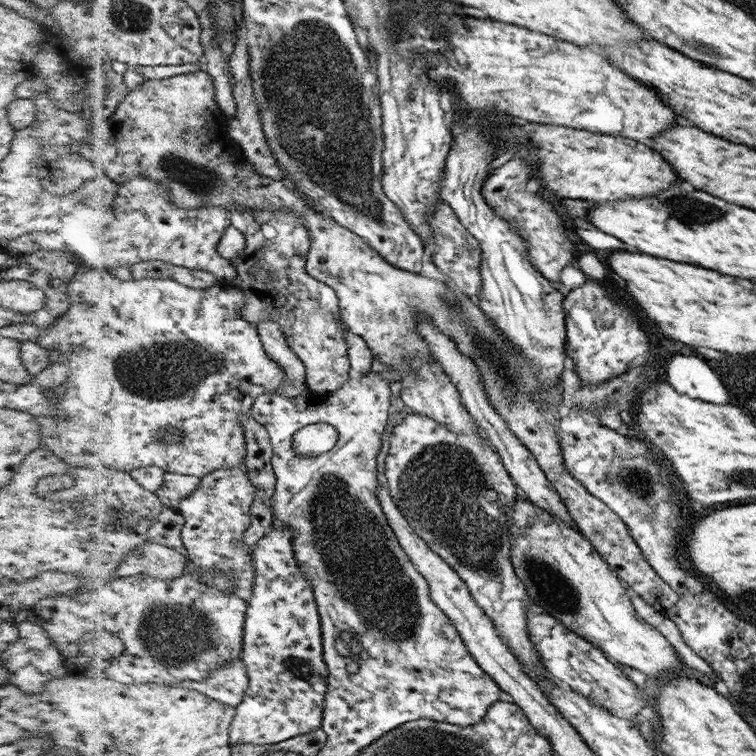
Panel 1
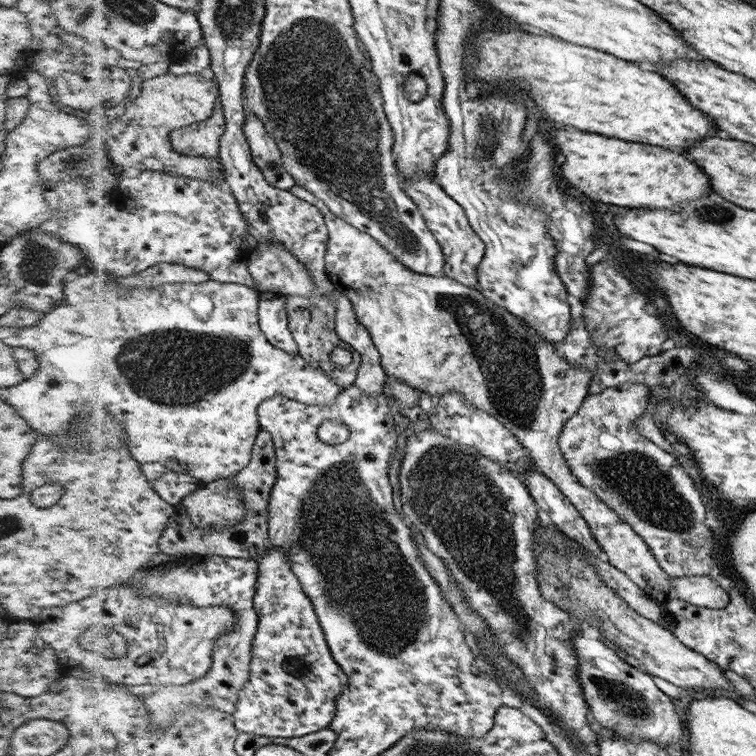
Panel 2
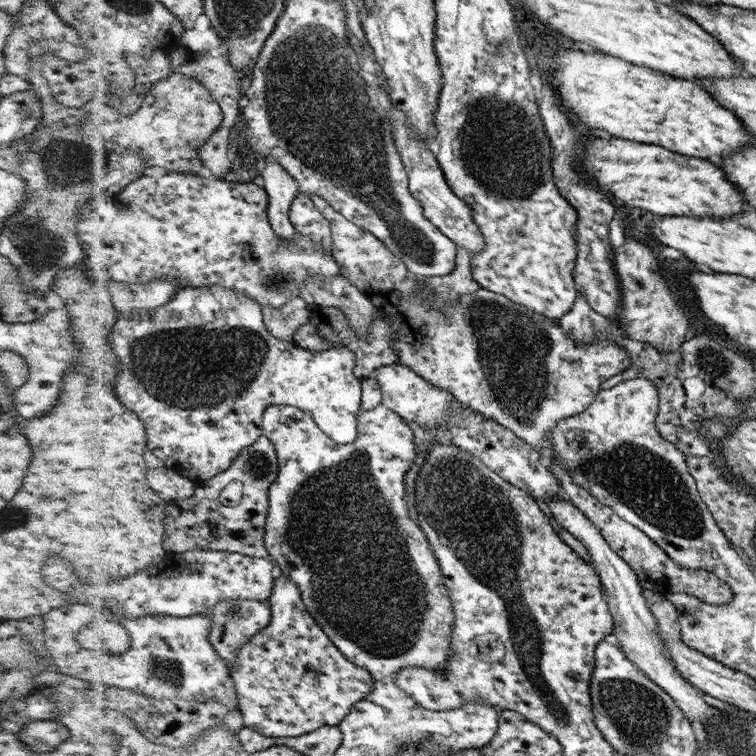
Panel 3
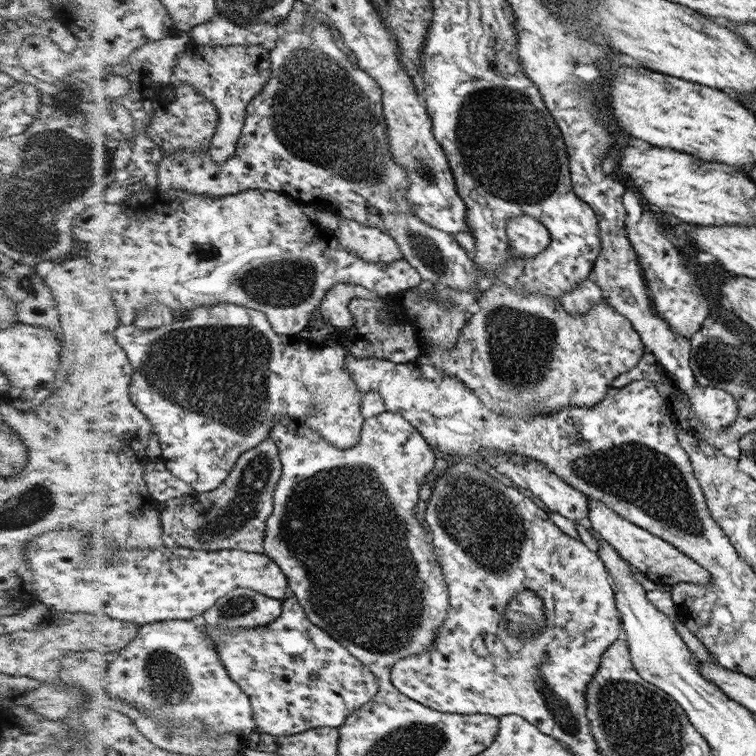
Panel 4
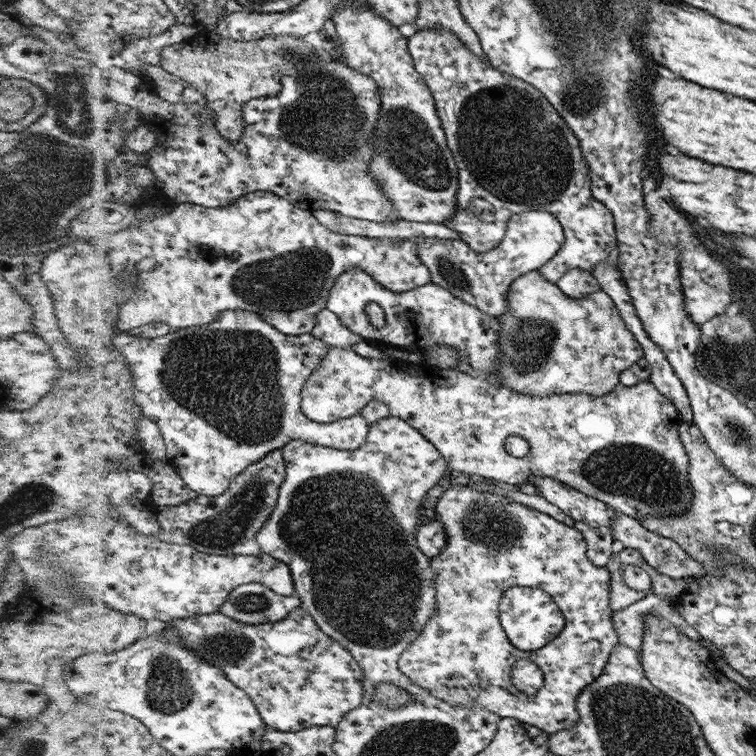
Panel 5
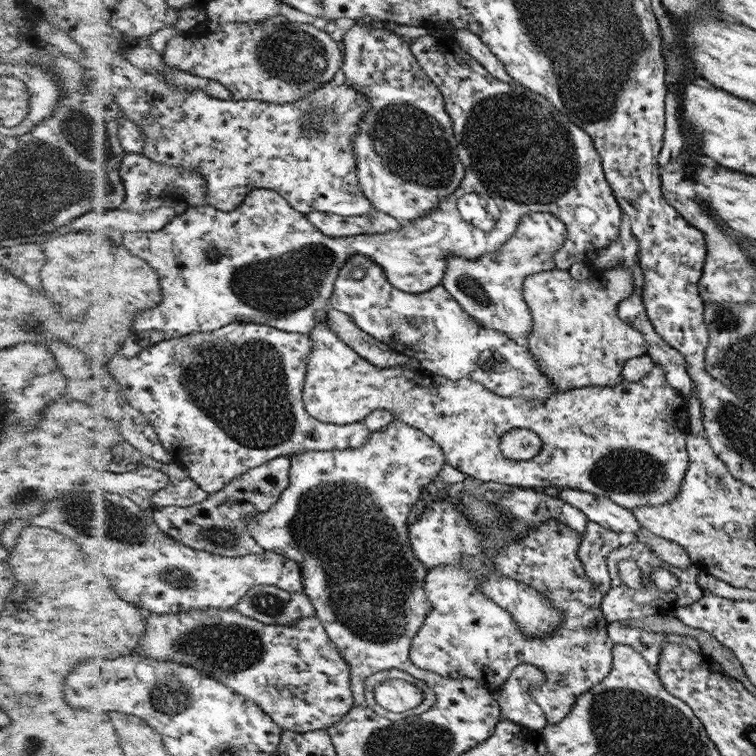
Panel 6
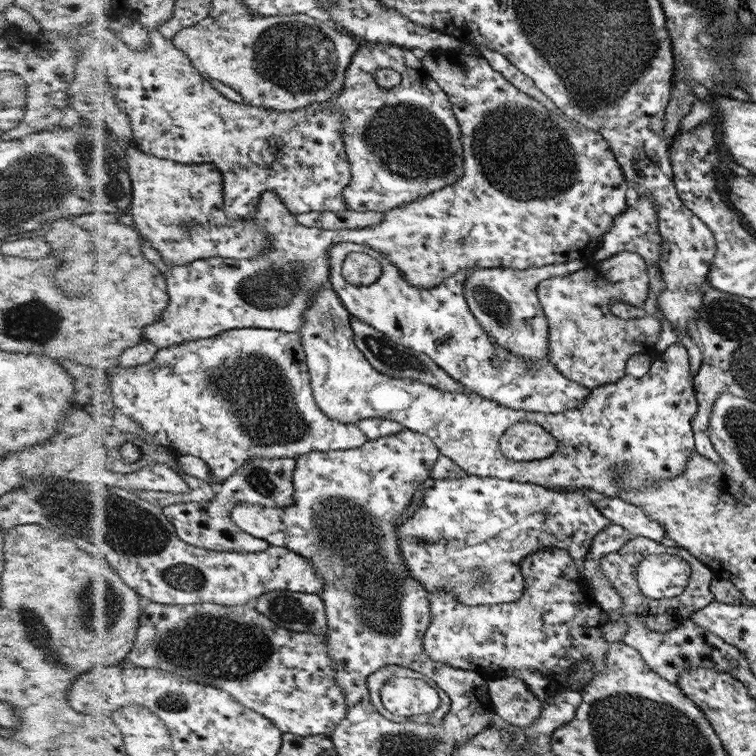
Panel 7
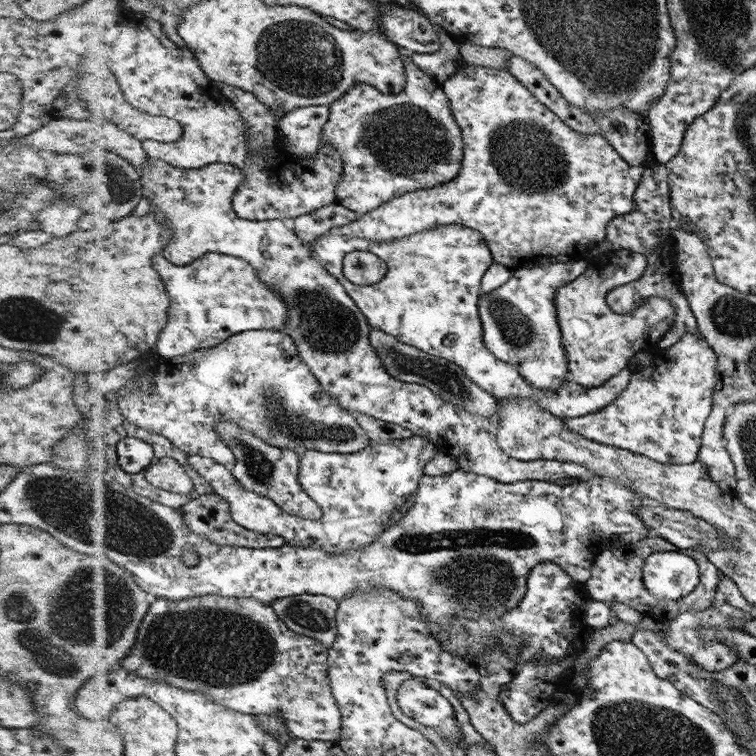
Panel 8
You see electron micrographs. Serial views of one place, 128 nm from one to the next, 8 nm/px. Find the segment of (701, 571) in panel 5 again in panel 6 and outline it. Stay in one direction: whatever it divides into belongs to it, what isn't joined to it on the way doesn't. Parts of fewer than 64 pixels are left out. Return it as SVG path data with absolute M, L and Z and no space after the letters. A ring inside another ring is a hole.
M640 527L635 534L640 543L650 547L652 553L662 559L665 566L674 568L687 568L690 567L692 562L689 560L689 554L681 545L675 544L674 541L663 539L656 536L644 527Z

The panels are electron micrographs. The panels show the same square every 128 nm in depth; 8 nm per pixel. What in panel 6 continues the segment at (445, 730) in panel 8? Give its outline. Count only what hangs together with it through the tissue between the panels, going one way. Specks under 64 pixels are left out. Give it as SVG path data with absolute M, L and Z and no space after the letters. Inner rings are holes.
M402 679L388 680L376 687L375 699L390 712L406 712L422 702L422 693L414 684Z

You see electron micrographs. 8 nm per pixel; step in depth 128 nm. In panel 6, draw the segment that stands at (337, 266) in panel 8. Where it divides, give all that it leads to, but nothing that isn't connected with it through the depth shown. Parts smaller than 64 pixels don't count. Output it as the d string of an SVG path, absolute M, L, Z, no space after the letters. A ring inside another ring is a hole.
M353 254L344 264L344 268L334 286L334 296L329 300L329 307L347 314L356 326L380 340L380 343L388 345L390 349L420 361L423 370L450 380L472 379L478 381L487 389L498 393L498 396L526 397L527 399L545 401L549 399L550 395L560 392L560 388L555 388L551 384L551 380L545 376L545 372L541 372L540 364L537 364L536 356L533 356L532 352L506 334L485 331L482 324L475 317L470 316L470 313L462 308L461 303L444 286L434 287L429 294L414 295L402 292L401 289L394 288L386 280L382 267L361 254ZM356 264L359 265L359 268L365 267L364 279L352 280L347 277L348 269L355 268Z

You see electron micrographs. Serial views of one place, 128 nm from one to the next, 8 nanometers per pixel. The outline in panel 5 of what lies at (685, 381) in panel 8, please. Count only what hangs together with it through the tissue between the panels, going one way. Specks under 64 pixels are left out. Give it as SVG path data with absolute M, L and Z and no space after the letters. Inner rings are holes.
M330 346L330 354L323 360L321 367L310 377L309 383L303 391L303 408L305 413L319 423L333 423L358 413L370 404L370 402L382 402L389 408L389 414L402 420L409 425L419 429L438 449L441 455L449 461L452 470L458 470L464 474L469 474L473 478L492 480L494 483L507 482L510 484L522 483L528 487L529 476L551 476L554 480L563 482L588 496L597 498L607 504L610 510L624 513L635 519L646 518L647 516L675 516L683 514L689 509L693 502L693 487L689 481L688 455L680 442L678 428L685 421L680 418L676 407L666 396L660 394L649 380L644 380L632 386L626 386L621 382L614 390L601 397L592 396L589 393L577 392L576 394L554 394L550 396L524 396L513 389L495 386L490 380L474 378L456 369L438 369L427 365L424 369L410 364L409 362L393 361L388 359L373 359L360 356L359 352ZM511 436L524 436L531 445L531 451L522 458L515 457L506 448L506 439Z

